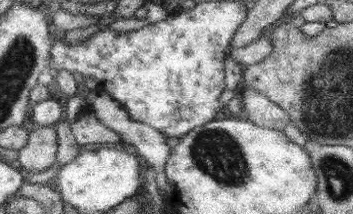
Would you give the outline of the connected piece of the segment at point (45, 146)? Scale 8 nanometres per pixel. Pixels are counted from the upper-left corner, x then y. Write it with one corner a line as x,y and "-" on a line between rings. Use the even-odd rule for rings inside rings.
38,126
28,135
27,144
18,150
17,161
27,171
41,172
56,161
57,135
53,126

